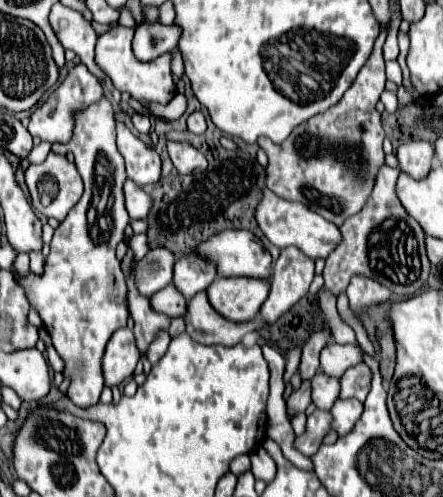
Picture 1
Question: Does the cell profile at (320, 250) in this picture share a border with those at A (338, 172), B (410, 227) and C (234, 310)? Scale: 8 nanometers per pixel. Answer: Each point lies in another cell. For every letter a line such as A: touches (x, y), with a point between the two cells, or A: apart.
A: touches (303, 205)
B: touches (339, 242)
C: apart

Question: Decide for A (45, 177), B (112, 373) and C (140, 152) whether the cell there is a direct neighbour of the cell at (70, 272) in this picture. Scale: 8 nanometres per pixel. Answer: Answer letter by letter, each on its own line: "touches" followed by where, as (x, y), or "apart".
A: touches (82, 191)
B: touches (104, 351)
C: touches (120, 152)

